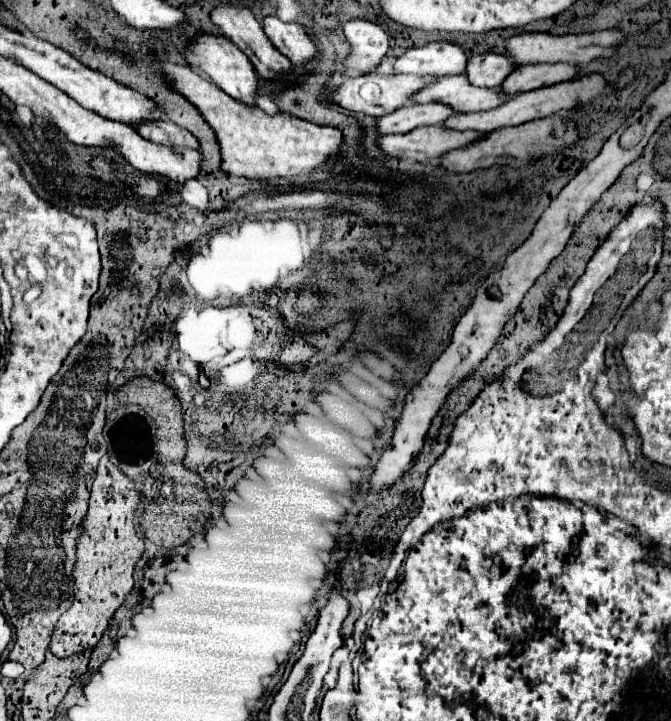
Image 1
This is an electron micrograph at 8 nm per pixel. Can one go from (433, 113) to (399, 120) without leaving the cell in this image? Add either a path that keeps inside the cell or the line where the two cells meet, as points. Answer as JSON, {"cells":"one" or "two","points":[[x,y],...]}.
{"cells":"one","points":[[415,119]]}

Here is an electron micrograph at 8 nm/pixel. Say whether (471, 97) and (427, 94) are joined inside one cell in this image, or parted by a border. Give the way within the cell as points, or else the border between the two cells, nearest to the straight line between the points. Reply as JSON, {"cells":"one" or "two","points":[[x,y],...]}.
{"cells":"one","points":[[449,87]]}

